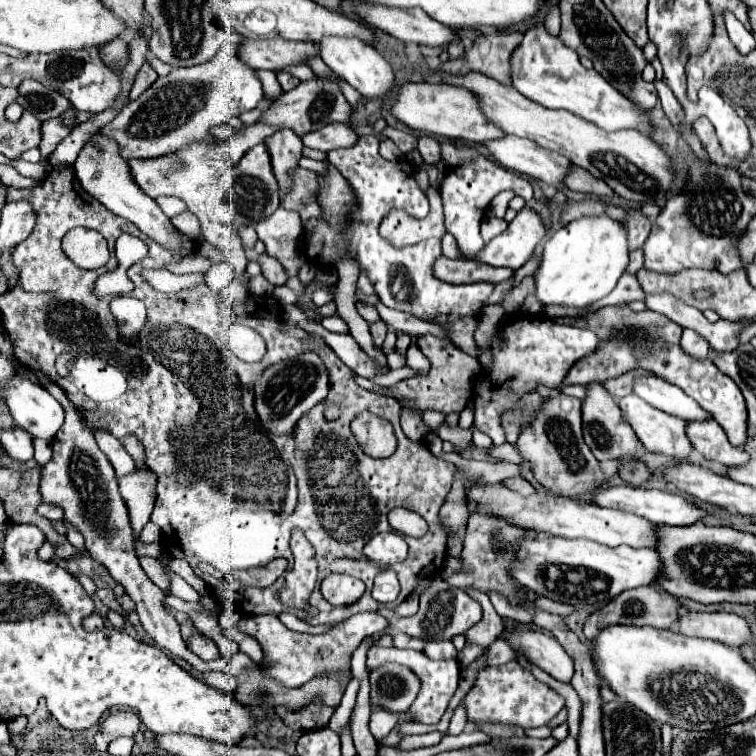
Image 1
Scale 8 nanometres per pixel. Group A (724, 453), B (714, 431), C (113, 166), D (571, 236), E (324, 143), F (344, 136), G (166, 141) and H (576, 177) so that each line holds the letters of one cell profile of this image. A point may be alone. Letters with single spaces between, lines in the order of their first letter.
A B
C
D
E F
G
H

